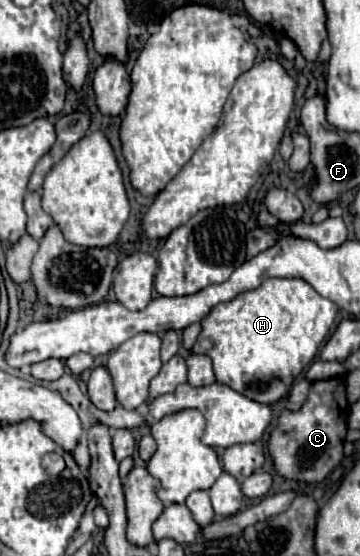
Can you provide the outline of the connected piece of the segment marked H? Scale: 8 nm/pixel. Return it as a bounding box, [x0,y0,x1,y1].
[191,278,339,406]

